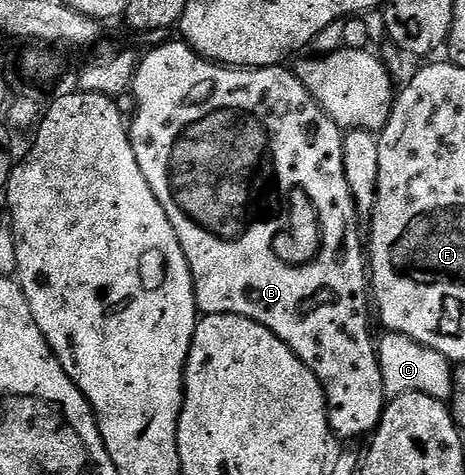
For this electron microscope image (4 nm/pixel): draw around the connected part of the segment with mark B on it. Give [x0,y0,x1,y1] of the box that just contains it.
[129,41,385,439]

